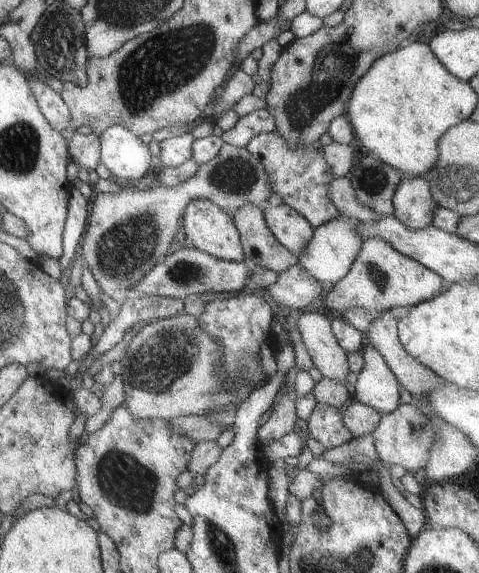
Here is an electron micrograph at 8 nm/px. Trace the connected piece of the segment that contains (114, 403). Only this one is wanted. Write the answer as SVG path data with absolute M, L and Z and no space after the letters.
M123 373L113 379L113 383L107 387L107 391L105 391L105 395L101 399L103 399L103 409L85 423L85 431L89 435L99 431L109 421L113 411L127 401L127 385L125 385L125 375Z

